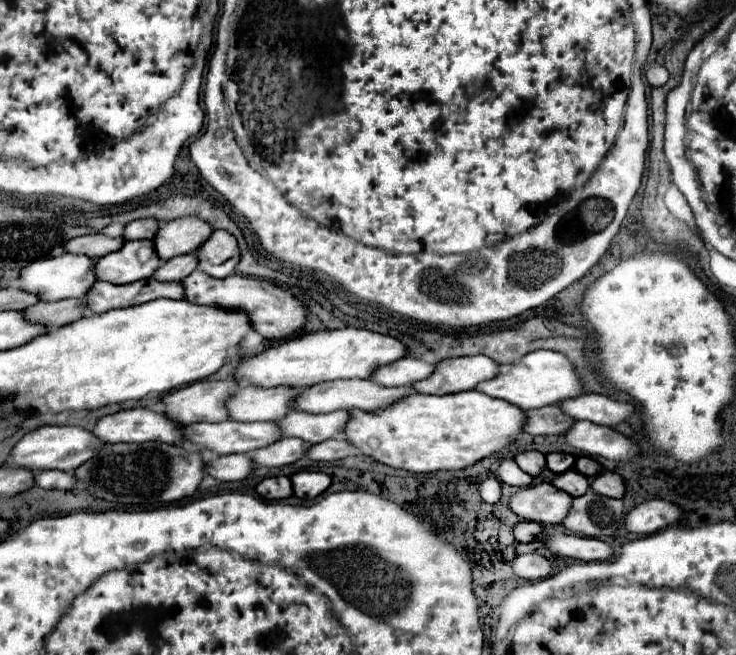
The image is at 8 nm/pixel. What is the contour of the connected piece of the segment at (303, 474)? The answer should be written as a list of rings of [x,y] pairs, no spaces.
[[[299,471],[291,477],[291,483],[299,499],[315,499],[331,485],[331,477],[319,471]]]

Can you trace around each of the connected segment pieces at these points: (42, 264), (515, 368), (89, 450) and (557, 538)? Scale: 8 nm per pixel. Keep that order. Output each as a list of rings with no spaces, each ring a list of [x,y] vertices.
[[[63,253],[63,255],[53,257],[53,259],[35,261],[21,271],[21,281],[23,281],[21,289],[39,295],[39,299],[43,299],[43,301],[61,301],[61,299],[69,299],[69,297],[77,297],[77,299],[85,297],[97,281],[97,277],[93,273],[93,265],[95,265],[95,261],[91,257],[75,255],[75,253]]]
[[[557,351],[527,353],[521,361],[509,365],[509,369],[499,373],[495,379],[483,381],[477,387],[477,391],[487,393],[491,397],[505,399],[505,401],[521,407],[523,411],[541,409],[545,405],[559,405],[567,399],[573,399],[573,397],[579,397],[579,395],[587,393],[575,365],[563,353],[557,353]]]
[[[43,425],[31,433],[27,433],[11,451],[9,463],[27,467],[31,471],[43,471],[43,469],[61,469],[61,471],[75,471],[79,465],[87,463],[91,457],[95,457],[103,449],[103,441],[95,437],[91,431],[75,425]]]
[[[553,535],[549,539],[549,547],[561,557],[577,561],[609,561],[613,557],[613,547],[607,541],[595,537]]]

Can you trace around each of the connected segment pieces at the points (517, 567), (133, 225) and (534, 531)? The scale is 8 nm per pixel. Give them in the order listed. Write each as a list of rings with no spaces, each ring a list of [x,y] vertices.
[[[517,555],[513,561],[513,571],[523,579],[539,581],[553,573],[553,565],[541,555]]]
[[[135,219],[131,221],[127,227],[125,227],[125,233],[123,233],[123,239],[153,239],[155,233],[159,229],[159,221],[157,219]]]
[[[523,521],[515,527],[515,539],[519,543],[531,543],[535,541],[543,531],[543,525],[541,523],[533,523],[533,521]]]

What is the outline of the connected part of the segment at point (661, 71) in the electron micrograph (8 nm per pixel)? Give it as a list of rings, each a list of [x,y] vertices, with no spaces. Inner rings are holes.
[[[651,63],[651,65],[645,67],[645,77],[647,77],[647,81],[649,81],[651,87],[659,87],[659,85],[665,85],[667,83],[669,73],[667,73],[667,69],[663,65]]]

